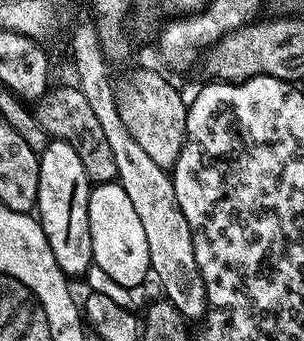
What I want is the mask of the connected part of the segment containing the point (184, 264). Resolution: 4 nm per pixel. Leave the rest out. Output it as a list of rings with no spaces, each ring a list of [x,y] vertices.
[[[94,20],[81,21],[74,27],[71,33],[71,55],[77,75],[76,86],[88,100],[89,107],[100,122],[105,139],[109,139],[109,147],[113,150],[113,160],[116,161],[119,172],[117,183],[125,191],[125,195],[129,195],[137,215],[141,218],[141,227],[149,242],[151,273],[163,288],[162,296],[188,322],[193,323],[198,317],[206,318],[208,308],[205,279],[201,279],[197,255],[193,255],[193,235],[189,219],[185,219],[185,211],[181,211],[181,203],[177,203],[172,174],[157,167],[157,163],[149,159],[145,147],[141,147],[141,143],[137,143],[133,135],[129,135],[128,127],[121,119],[115,83],[112,83],[109,75],[111,67],[103,53]]]

